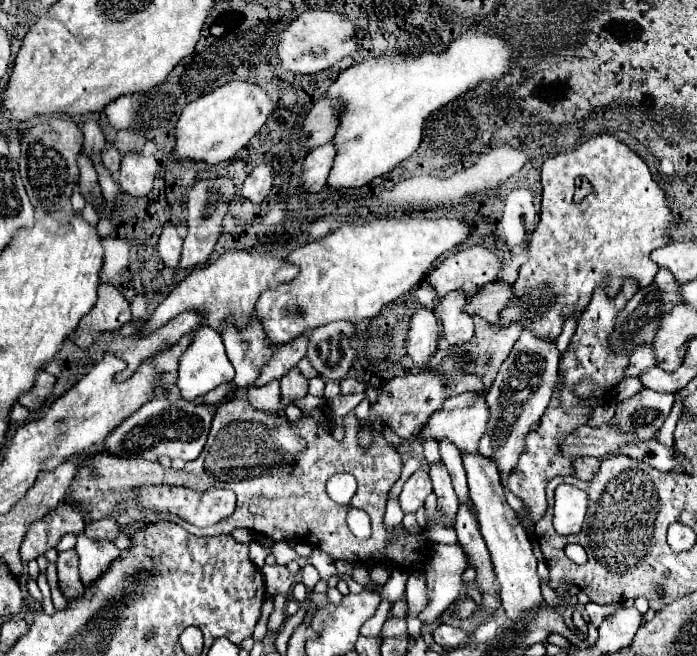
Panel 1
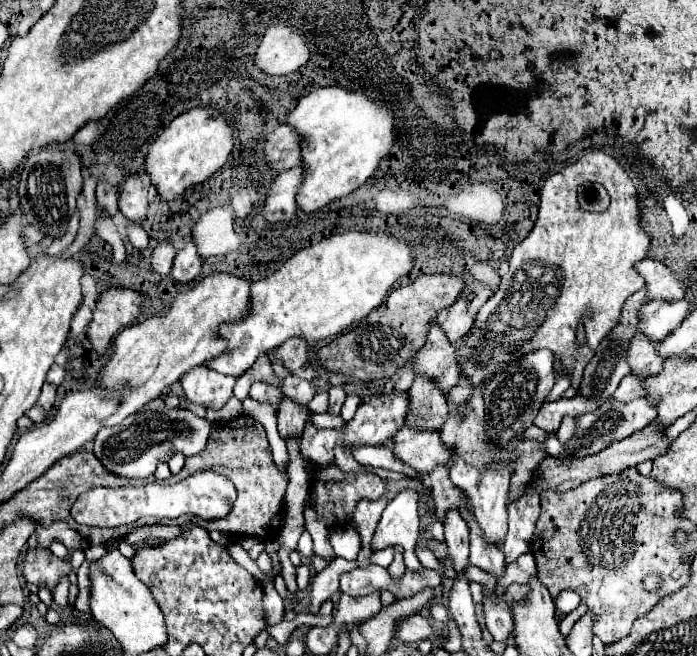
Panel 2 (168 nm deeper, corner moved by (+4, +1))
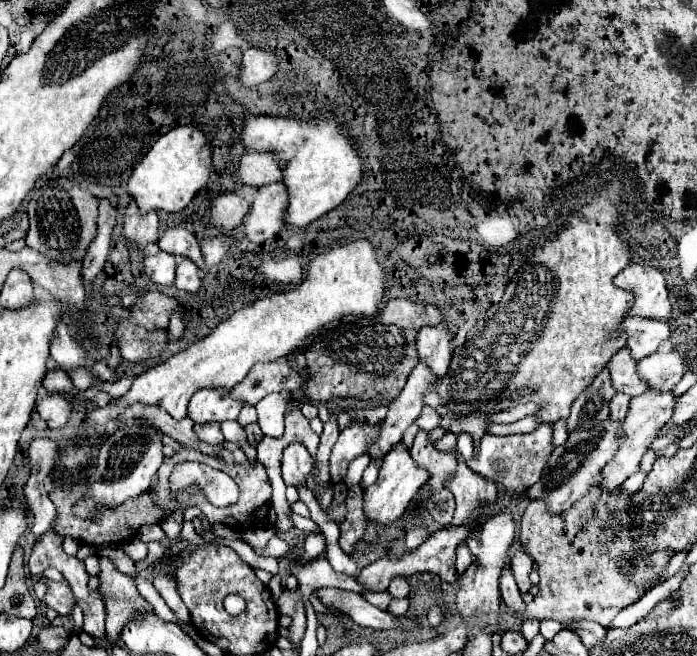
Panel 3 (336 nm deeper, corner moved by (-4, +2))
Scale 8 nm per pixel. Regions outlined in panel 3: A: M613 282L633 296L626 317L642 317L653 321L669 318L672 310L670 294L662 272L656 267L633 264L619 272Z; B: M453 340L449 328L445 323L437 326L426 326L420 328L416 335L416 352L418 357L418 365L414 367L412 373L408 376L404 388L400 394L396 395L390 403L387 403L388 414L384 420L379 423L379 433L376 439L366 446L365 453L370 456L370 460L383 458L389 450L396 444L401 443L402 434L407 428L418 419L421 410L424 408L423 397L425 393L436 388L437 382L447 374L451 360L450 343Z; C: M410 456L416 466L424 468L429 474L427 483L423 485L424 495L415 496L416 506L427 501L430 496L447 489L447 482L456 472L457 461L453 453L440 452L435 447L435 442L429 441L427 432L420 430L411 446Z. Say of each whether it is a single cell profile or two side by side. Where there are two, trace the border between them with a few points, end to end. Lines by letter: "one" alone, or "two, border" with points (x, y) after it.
A: one
B: two, border (418, 361), (421, 361), (435, 377), (440, 379)
C: one

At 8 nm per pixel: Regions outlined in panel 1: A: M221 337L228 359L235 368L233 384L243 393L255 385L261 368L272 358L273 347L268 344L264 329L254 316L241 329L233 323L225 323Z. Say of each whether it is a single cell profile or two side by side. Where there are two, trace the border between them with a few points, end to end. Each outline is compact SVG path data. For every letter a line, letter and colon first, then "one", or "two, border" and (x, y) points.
A: one

